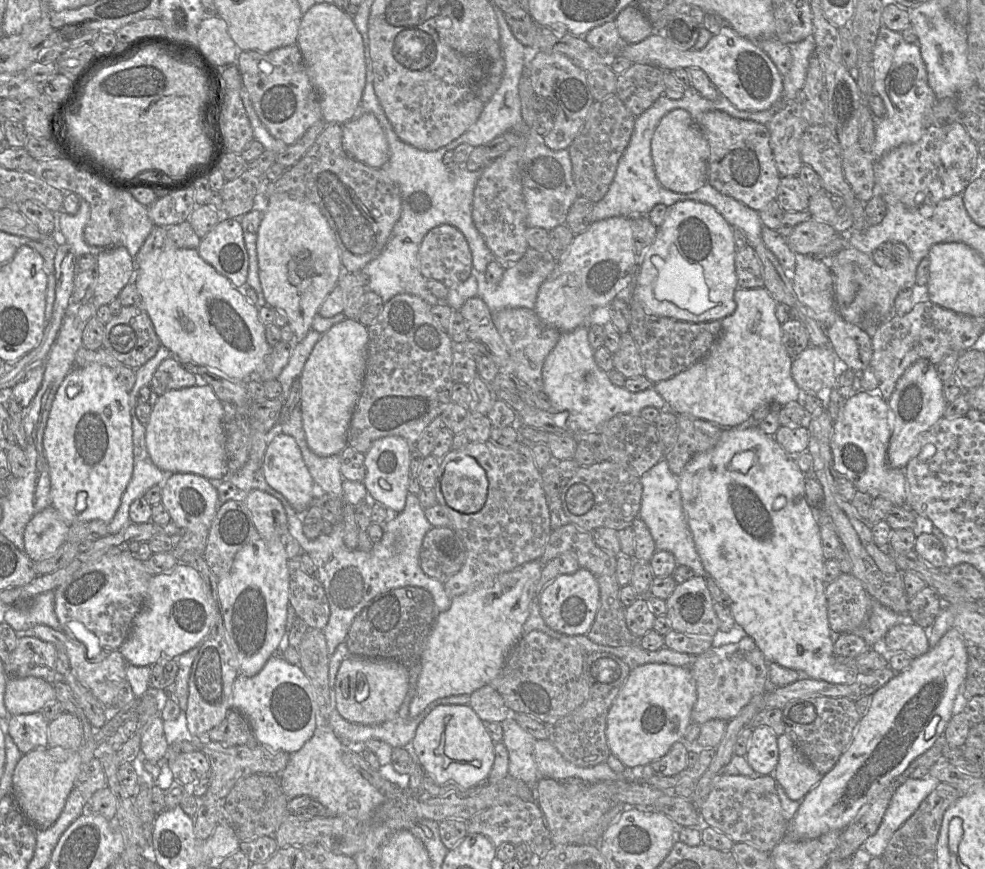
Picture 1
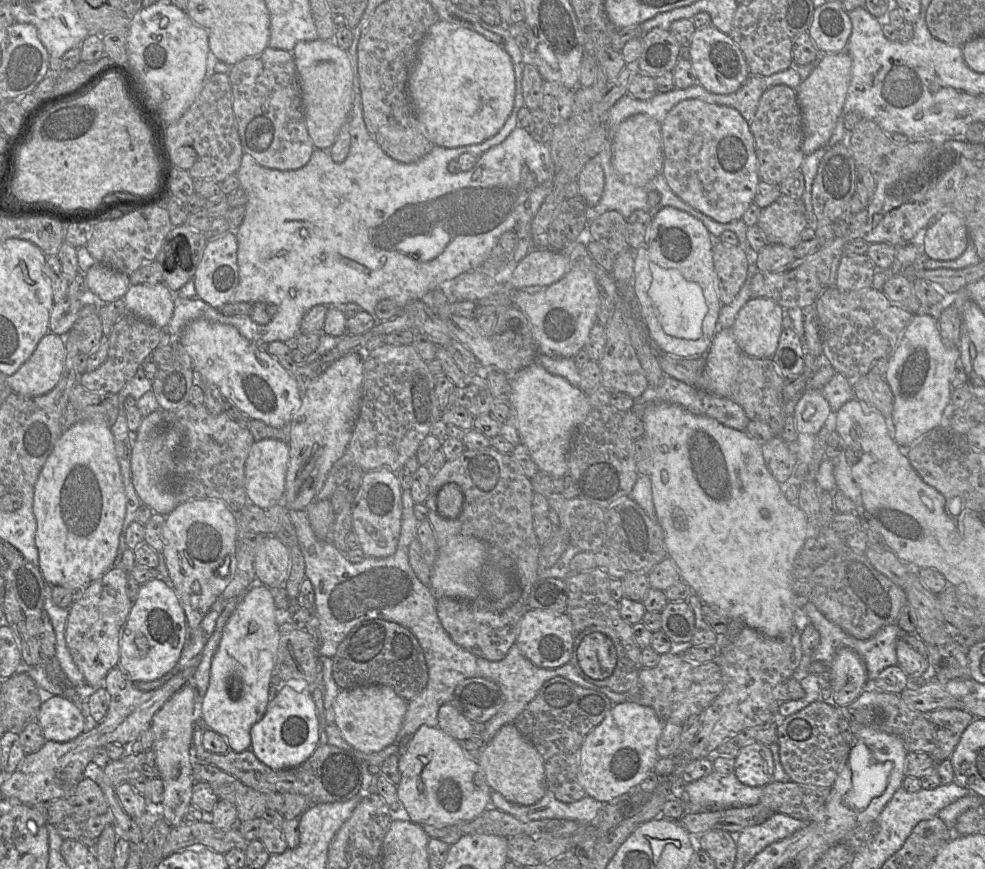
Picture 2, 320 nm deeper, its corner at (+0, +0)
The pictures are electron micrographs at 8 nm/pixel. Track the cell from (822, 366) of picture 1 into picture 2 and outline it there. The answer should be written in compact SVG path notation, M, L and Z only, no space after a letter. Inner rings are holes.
M807 388L799 397L793 417L799 433L817 435L831 414L820 389Z

